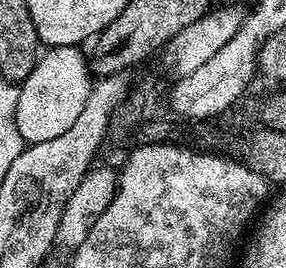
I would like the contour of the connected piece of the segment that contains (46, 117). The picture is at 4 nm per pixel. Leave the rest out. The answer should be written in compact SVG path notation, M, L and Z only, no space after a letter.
M53 46L45 49L37 57L36 66L30 76L19 83L16 123L25 144L54 140L54 136L70 132L74 120L78 120L94 81L89 59L85 51L84 54L82 51L80 46Z

